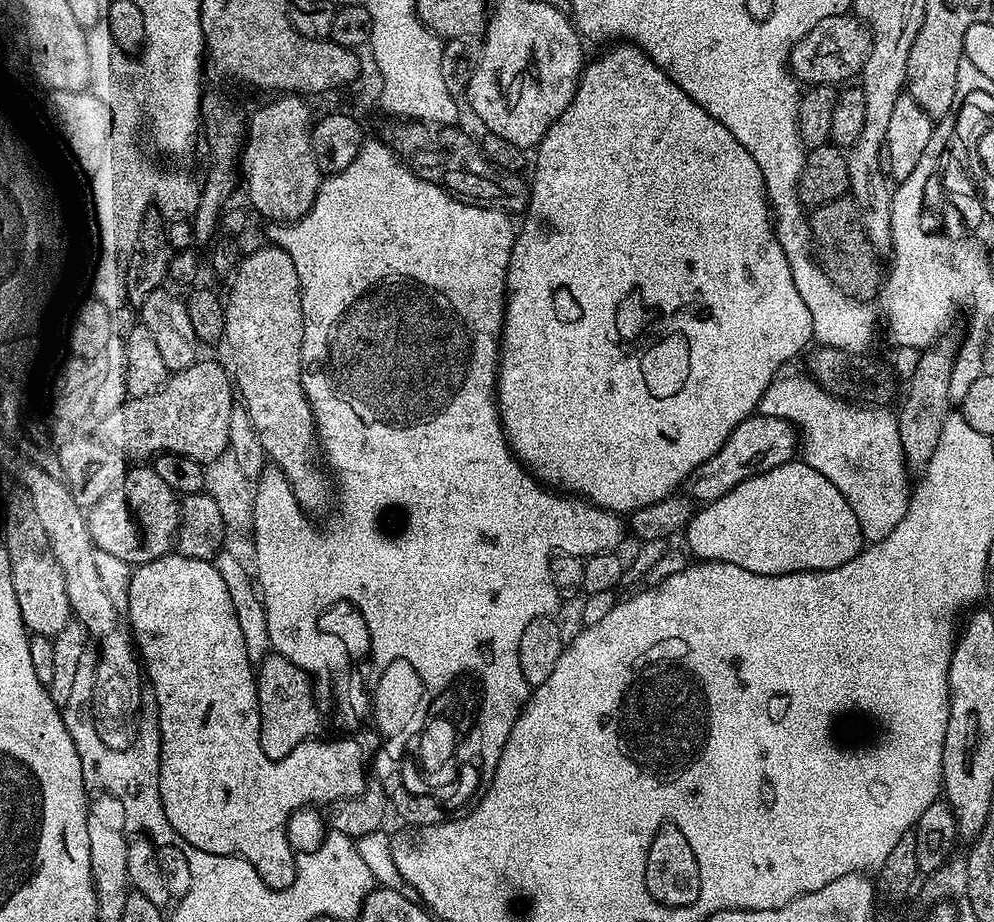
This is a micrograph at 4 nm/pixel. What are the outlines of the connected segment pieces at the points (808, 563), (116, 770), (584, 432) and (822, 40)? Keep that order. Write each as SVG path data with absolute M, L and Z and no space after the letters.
M793 458L790 463L782 466L774 466L774 470L766 470L766 474L758 474L734 486L730 494L703 505L688 523L687 536L687 551L693 557L696 555L697 561L733 564L742 566L742 570L767 576L825 572L837 568L857 556L865 543L858 518L854 510L850 510L850 502L842 498L838 486L834 486L830 478L818 474L818 470L814 470L800 458Z
M96 738L77 743L84 770L84 783L101 793L117 796L128 809L128 823L133 829L141 828L157 845L177 843L175 830L164 813L160 797L160 741L137 739L134 750L115 752L104 745L103 740Z
M620 42L617 48L602 53L597 60L589 59L586 67L580 73L580 84L576 88L576 99L572 103L572 108L566 109L568 109L568 116L564 116L564 120L560 120L560 124L556 124L556 128L552 128L552 136L548 136L546 141L546 154L540 160L540 169L543 170L541 176L542 196L545 202L537 207L534 218L530 218L530 230L516 236L512 247L512 257L508 263L504 334L500 345L500 367L496 382L496 398L500 406L500 425L504 428L504 437L508 440L508 447L511 448L516 459L537 480L553 489L563 490L577 498L583 498L595 504L597 508L605 508L607 512L631 514L642 506L650 506L654 502L665 500L667 496L673 495L679 489L676 487L680 483L681 487L692 473L698 470L698 466L702 466L702 462L706 462L724 445L726 438L730 438L733 430L759 409L760 399L766 394L772 381L777 379L778 373L781 371L779 368L783 364L790 363L800 351L803 353L813 343L812 319L810 310L806 310L806 302L802 302L802 294L798 294L798 286L794 286L794 274L790 274L790 262L786 262L786 254L776 237L776 230L770 219L768 192L764 189L764 179L758 162L754 162L750 150L746 150L746 146L742 146L742 142L738 142L738 138L734 138L734 134L730 134L726 130L726 126L722 126L722 122L718 122L713 116L704 113L702 106L698 106L698 102L689 100L688 95L642 49L637 48L631 42Z
M852 14L822 18L810 34L806 34L792 48L788 67L801 85L830 84L844 86L855 81L864 71L864 63L872 45L872 36L865 21Z

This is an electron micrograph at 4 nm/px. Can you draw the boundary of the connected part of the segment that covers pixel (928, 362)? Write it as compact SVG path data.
M948 338L937 341L921 353L914 376L908 381L908 394L897 420L904 456L911 469L922 470L927 466L936 450L944 422L952 411L950 379L957 351L957 345L948 341Z

